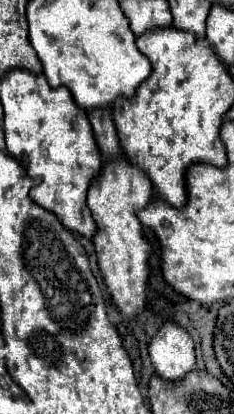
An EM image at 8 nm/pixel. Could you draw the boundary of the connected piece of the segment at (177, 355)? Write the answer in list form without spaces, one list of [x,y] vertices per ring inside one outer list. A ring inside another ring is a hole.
[[[166,321],[152,337],[148,353],[156,373],[166,381],[178,381],[196,365],[194,341],[176,321]]]

